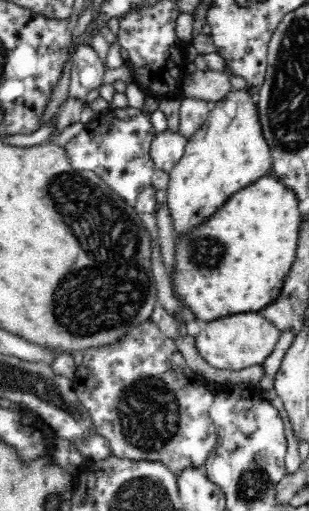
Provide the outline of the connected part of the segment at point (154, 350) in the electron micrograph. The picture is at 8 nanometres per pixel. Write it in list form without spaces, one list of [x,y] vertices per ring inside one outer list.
[[[149,320],[137,328],[133,328],[129,332],[128,336],[125,336],[123,340],[113,344],[111,346],[105,346],[105,348],[89,348],[82,352],[78,357],[78,369],[76,370],[76,376],[72,379],[72,388],[81,403],[82,408],[89,413],[90,421],[94,429],[101,435],[105,435],[109,441],[109,448],[112,450],[112,454],[119,458],[129,459],[153,459],[153,461],[159,461],[165,463],[165,466],[169,467],[169,470],[173,471],[173,474],[179,475],[185,468],[199,468],[204,466],[207,458],[213,452],[216,445],[218,434],[216,433],[215,423],[211,419],[209,414],[210,407],[214,401],[214,395],[209,390],[208,382],[204,376],[201,376],[196,370],[189,367],[187,359],[179,352],[175,342],[169,338],[165,333],[161,332],[157,323],[153,320]]]

